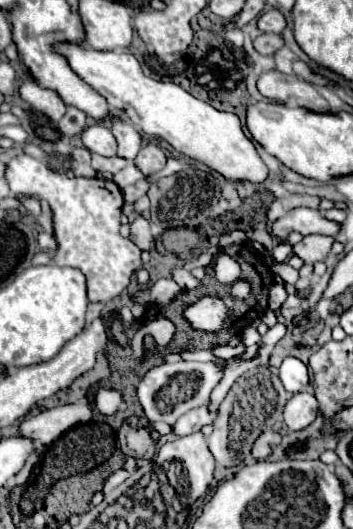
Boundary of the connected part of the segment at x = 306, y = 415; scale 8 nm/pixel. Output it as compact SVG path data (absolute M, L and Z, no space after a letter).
M311 391L297 393L287 401L285 411L283 411L283 421L289 429L301 431L315 421L317 411L319 411L319 405L317 405L317 399L313 397Z

